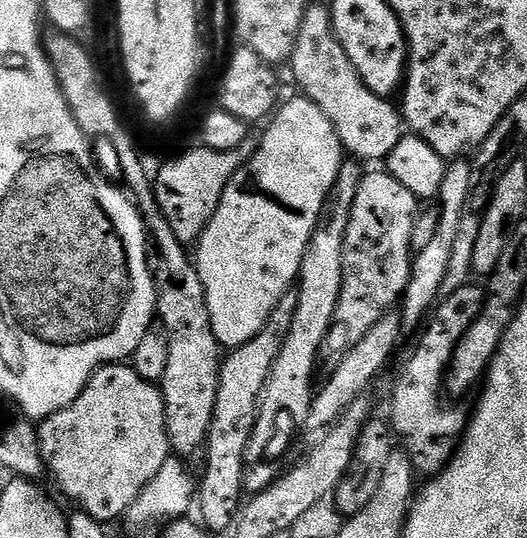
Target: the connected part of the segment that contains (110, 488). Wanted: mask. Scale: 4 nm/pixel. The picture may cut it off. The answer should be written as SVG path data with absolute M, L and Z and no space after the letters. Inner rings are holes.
M124 362L103 364L101 368L96 369L96 371L92 373L91 378L86 382L82 394L78 394L78 398L74 398L74 402L70 402L70 406L66 406L62 410L50 414L45 420L39 421L38 435L40 437L40 453L44 459L44 467L47 475L49 477L52 475L52 480L60 487L61 494L64 495L66 499L73 500L73 502L76 503L75 507L79 509L79 511L101 522L116 520L119 516L121 519L121 517L127 513L128 507L138 498L138 494L142 494L146 482L150 482L150 478L154 478L154 474L158 474L158 470L162 470L164 463L170 459L166 406L164 405L161 389L157 387L153 381L139 376L132 367Z

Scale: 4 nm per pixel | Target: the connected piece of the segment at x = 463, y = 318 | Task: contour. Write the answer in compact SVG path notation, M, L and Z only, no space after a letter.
M469 282L462 286L462 290L454 290L454 294L443 297L435 305L423 329L424 337L420 340L420 348L428 352L428 360L410 361L404 372L404 380L408 384L400 384L392 392L391 431L398 437L399 443L400 440L404 443L401 444L403 451L408 453L413 469L421 477L431 478L445 468L455 456L468 426L470 416L467 411L464 413L460 408L444 408L445 397L442 395L441 385L446 380L446 364L443 359L440 361L440 352L451 353L462 334L470 330L470 326L484 309L484 293L485 289L481 285L479 288L476 282Z

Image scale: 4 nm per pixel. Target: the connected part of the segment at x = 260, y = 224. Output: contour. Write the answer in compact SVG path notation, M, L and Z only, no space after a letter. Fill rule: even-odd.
M307 98L299 99L300 100L288 100L285 104L283 101L283 103L275 109L274 115L267 125L269 128L264 132L264 137L259 137L256 152L237 170L231 182L224 187L222 202L218 206L214 218L206 226L206 230L201 234L194 248L194 251L196 251L196 254L194 252L194 263L200 275L201 284L205 287L205 298L209 306L212 332L216 335L218 344L228 350L250 342L250 338L254 338L258 334L258 330L262 330L262 326L266 326L266 322L270 318L274 306L278 306L278 302L282 297L297 283L300 275L300 263L304 261L308 243L314 234L314 226L318 222L320 211L324 209L324 203L330 194L330 190L338 178L340 165L343 164L346 159L346 153L340 144L340 139L334 130L334 126L330 122L330 118L326 118L326 114L322 114L322 110L318 110L318 106L314 102L310 102Z

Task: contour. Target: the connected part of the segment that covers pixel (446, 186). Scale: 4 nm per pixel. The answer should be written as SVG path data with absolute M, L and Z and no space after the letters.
M456 158L448 164L446 178L442 178L442 190L438 197L440 225L437 232L434 233L432 241L426 245L426 250L413 255L412 277L406 286L402 303L398 308L400 323L405 333L414 331L416 327L419 329L441 297L442 281L445 280L446 270L450 267L450 254L454 251L454 241L458 234L458 222L462 222L462 213L464 213L466 206L466 194L470 194L471 177L472 165L467 159Z

